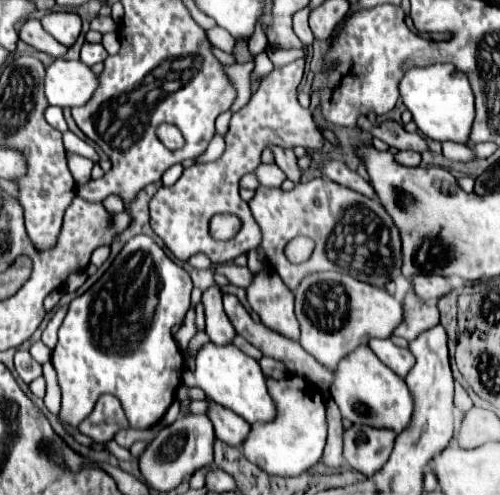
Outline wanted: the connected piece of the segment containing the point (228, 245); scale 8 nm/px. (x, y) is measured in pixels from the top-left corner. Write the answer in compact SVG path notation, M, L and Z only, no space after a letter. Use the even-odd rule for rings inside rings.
M296 59L284 67L274 67L264 77L262 93L254 93L250 103L232 115L230 135L224 137L226 151L220 159L184 169L172 187L160 187L150 201L150 225L166 243L176 259L188 261L196 253L204 253L212 263L232 261L242 253L250 253L260 245L260 227L252 217L248 203L238 193L238 183L246 173L260 165L260 153L266 145L286 145L320 149L324 139L312 121L310 109L298 103L298 85L304 75L304 59ZM218 213L232 213L242 221L240 231L230 241L218 241L210 235L210 219Z

